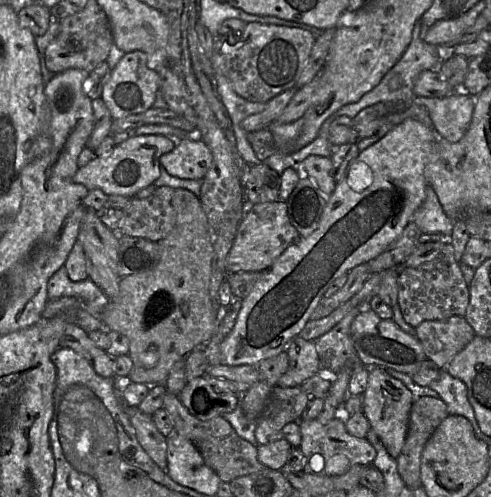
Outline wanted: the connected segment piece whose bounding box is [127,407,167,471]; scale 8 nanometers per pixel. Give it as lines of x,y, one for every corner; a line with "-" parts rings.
127,407
131,425
135,429
137,440
147,455
162,470
167,469
167,438
163,436
153,422
153,418
141,412
138,407

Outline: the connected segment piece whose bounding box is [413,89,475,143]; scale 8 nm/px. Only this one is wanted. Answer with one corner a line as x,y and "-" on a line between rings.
457,89
443,97
415,97
413,105
424,106
439,137
455,143
470,125
474,100
468,93

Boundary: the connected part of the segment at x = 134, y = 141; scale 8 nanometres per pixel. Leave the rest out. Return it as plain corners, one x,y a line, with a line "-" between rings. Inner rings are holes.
163,135
130,137
114,146
108,155
96,156
85,166
78,168
73,182
84,185
88,190
101,189
107,196
122,195
134,198
140,190
152,185
159,178
159,158
174,147
175,141

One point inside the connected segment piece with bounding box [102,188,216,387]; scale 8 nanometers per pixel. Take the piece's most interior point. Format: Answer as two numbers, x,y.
165,312

